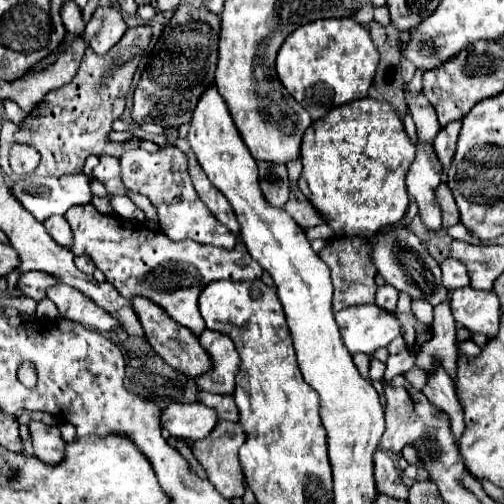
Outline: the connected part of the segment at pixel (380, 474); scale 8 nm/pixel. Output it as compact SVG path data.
M384 450L374 452L374 480L376 480L378 492L384 492L396 498L408 496L408 488L402 484L400 472L396 470L392 458Z

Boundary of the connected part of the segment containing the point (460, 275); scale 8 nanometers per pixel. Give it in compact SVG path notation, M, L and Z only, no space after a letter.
M446 258L442 264L440 264L440 270L442 270L442 284L452 292L456 288L462 288L462 286L468 286L468 274L464 270L464 264L456 262L454 258Z

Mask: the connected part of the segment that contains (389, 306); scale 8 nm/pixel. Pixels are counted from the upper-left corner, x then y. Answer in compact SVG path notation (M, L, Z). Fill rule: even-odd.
M384 284L382 288L376 290L376 304L378 304L380 308L384 308L384 310L388 310L388 312L394 312L396 300L398 300L398 292L396 292L392 286Z

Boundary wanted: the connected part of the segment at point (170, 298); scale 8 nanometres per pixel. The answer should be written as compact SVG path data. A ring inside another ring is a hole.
M92 204L72 206L72 210L68 210L68 214L66 214L66 220L68 220L68 224L72 228L72 234L74 234L74 240L72 240L72 246L70 246L70 252L74 256L80 256L80 254L90 256L94 266L104 272L106 280L124 298L132 300L134 296L142 296L142 298L152 300L174 322L180 322L182 326L192 330L196 336L200 336L206 328L204 320L200 318L198 306L196 306L198 294L206 284L210 284L214 280L258 280L262 276L262 266L250 256L250 252L246 250L246 246L242 242L238 242L232 250L216 248L216 246L204 246L204 244L198 244L198 242L192 242L192 240L174 242L164 232L150 230L144 222L124 220L124 218L114 216L114 214L100 214Z

